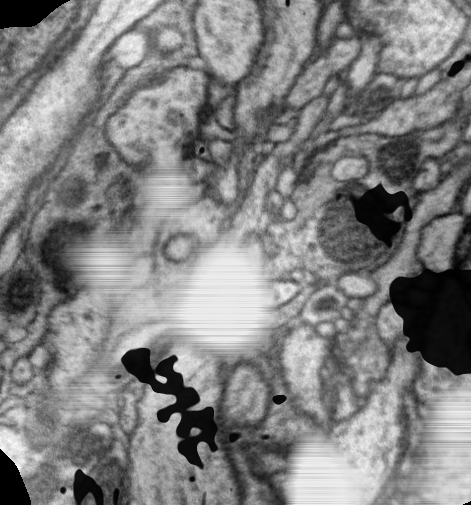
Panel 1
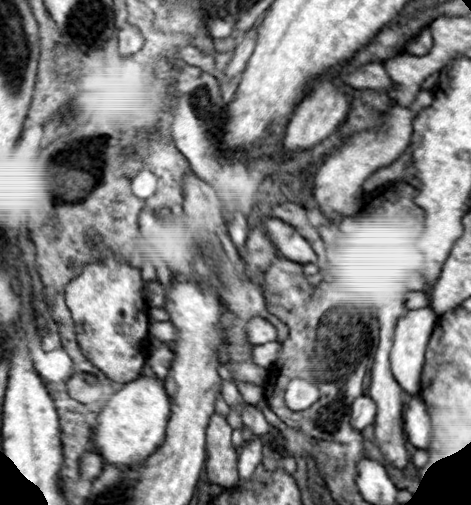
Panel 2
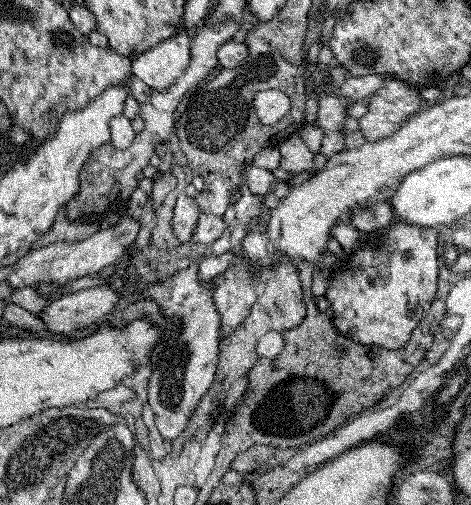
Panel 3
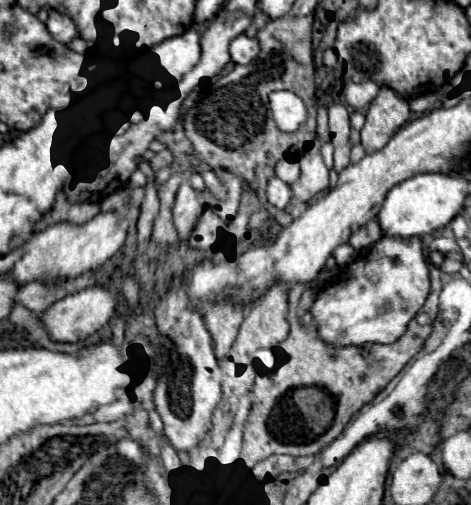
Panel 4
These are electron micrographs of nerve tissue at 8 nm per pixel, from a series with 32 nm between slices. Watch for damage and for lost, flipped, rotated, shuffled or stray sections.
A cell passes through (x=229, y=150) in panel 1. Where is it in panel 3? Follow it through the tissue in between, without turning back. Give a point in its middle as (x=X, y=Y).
(x=349, y=238)

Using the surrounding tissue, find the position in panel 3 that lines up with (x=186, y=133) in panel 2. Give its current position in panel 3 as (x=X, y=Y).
(x=200, y=368)

